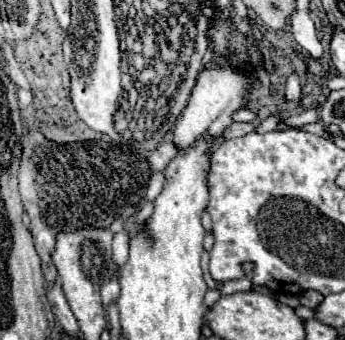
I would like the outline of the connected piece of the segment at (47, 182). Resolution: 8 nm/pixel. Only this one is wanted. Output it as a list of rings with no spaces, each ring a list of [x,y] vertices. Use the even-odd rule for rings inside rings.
[[[37,129],[25,135],[21,165],[19,165],[19,191],[21,191],[25,211],[31,217],[31,233],[47,281],[57,279],[57,269],[51,259],[57,233],[77,231],[85,227],[95,227],[95,229],[109,227],[115,219],[123,217],[135,203],[139,203],[145,197],[149,175],[151,175],[151,165],[145,155],[129,149],[127,145],[113,143],[111,139],[105,137],[93,141],[81,141],[81,143],[55,143],[45,139],[43,133]]]

